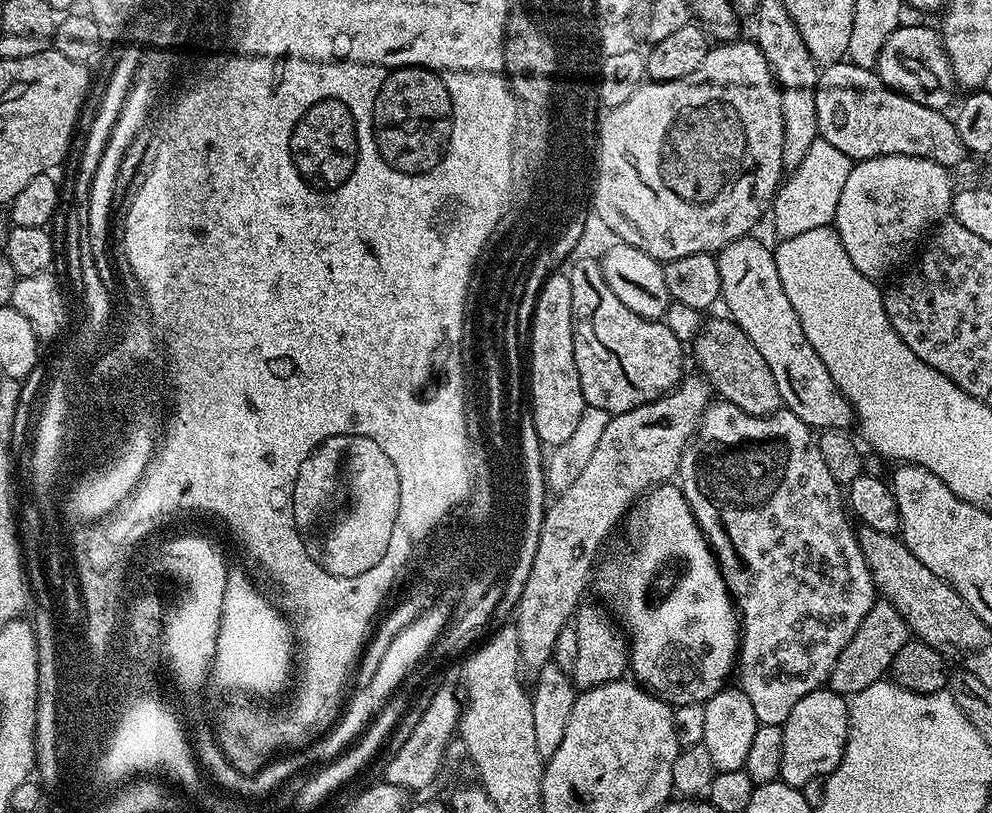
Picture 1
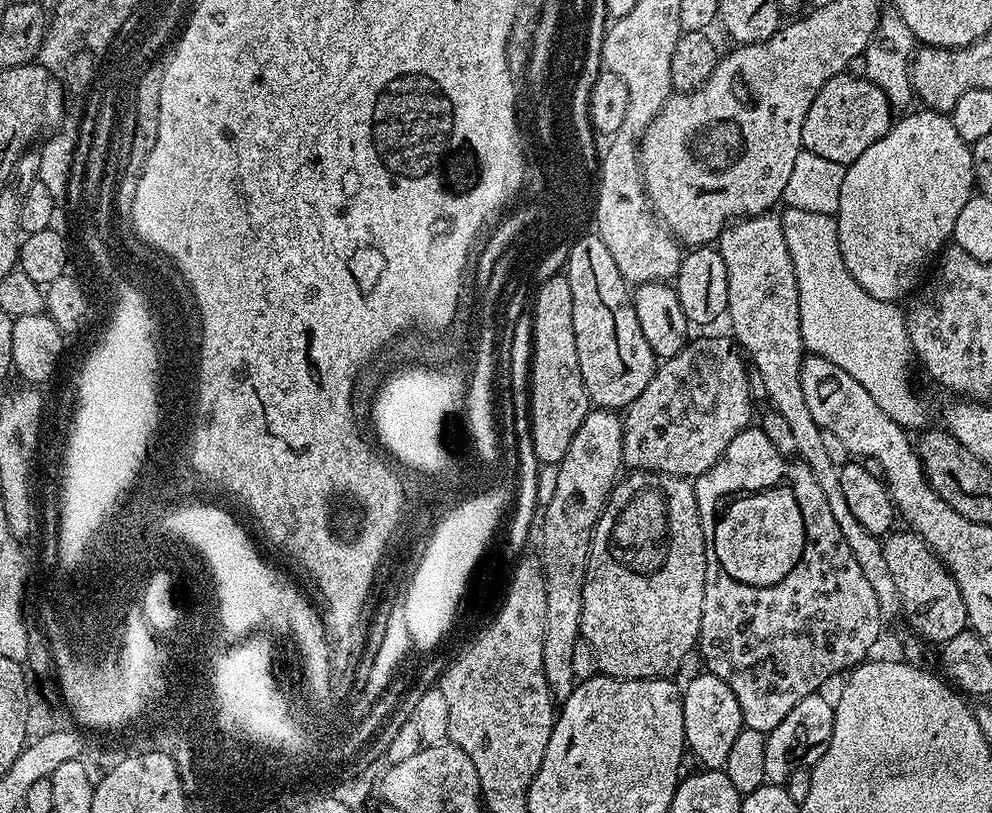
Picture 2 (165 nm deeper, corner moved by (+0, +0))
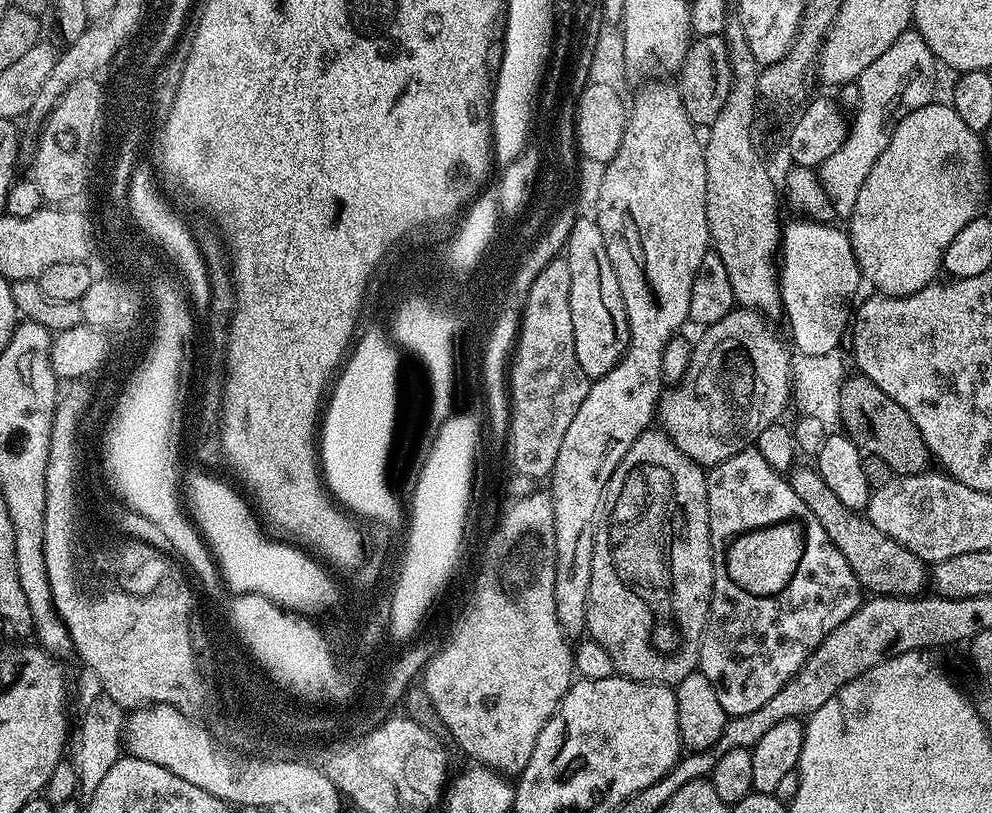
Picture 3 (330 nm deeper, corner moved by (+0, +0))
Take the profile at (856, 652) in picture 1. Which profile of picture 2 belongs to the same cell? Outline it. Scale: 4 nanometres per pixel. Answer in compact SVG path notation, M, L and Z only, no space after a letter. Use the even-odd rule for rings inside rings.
M893 530L882 540L886 566L894 574L894 586L898 588L900 611L921 641L942 646L969 627L962 590L958 590L958 582L954 582L944 563L932 553L932 547L916 532L903 531Z

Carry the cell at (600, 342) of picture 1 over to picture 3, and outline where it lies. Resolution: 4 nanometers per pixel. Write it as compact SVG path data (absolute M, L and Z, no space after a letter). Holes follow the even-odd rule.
M577 215L566 245L566 259L570 266L570 322L574 322L574 354L578 354L578 366L590 378L606 375L628 349L628 319L622 302L622 290L618 290L618 278L614 266L610 266L610 254L606 254L606 242L602 242L602 230L591 215Z

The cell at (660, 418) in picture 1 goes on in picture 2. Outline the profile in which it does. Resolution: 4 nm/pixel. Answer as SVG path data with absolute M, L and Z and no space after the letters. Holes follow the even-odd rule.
M731 335L689 339L680 353L665 359L657 367L646 390L642 390L642 394L638 394L636 401L623 413L624 464L638 472L661 472L685 478L695 478L710 470L714 462L722 459L726 446L738 438L743 428L753 423L752 384L748 381L748 372L750 376L745 353Z

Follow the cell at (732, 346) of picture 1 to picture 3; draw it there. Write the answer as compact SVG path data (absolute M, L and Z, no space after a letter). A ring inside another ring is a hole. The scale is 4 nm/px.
M793 467L786 476L788 485L802 498L803 504L810 509L810 514L818 518L822 530L842 550L842 558L850 562L850 570L858 578L861 589L872 596L903 596L916 598L930 580L930 572L925 561L916 552L911 552L905 544L898 543L894 538L882 534L878 526L869 522L867 515L861 514L855 508L842 506L842 502L826 482L822 482L822 474L815 467Z

